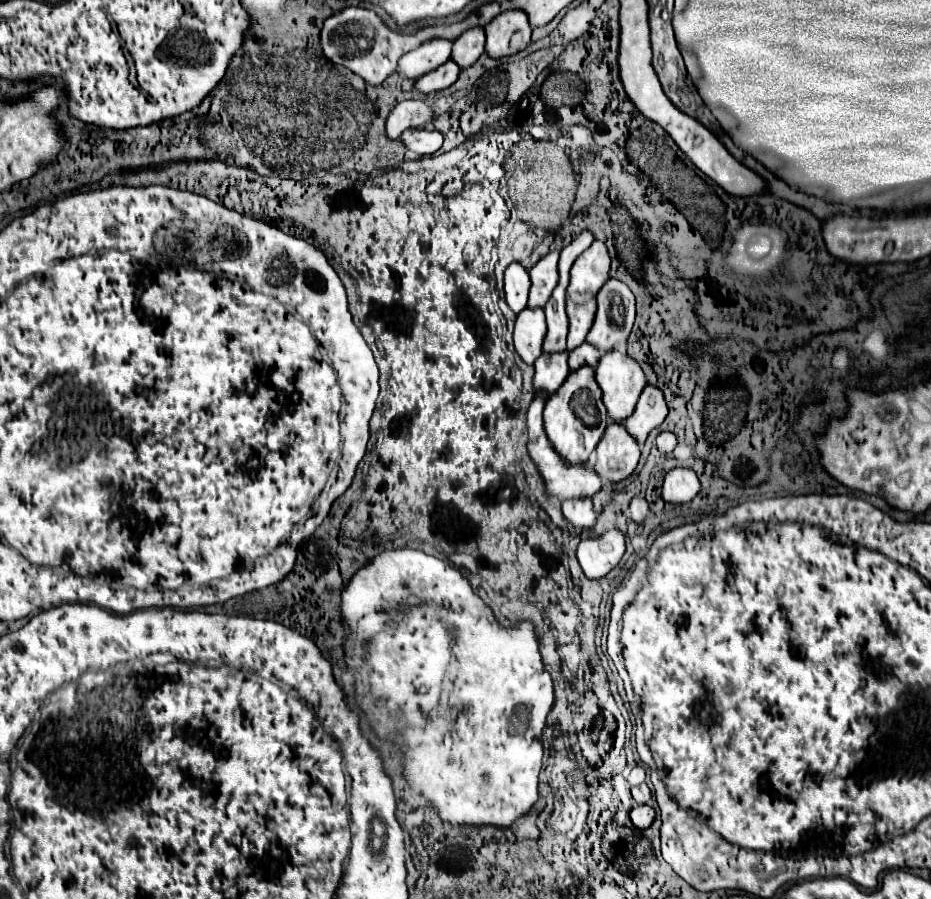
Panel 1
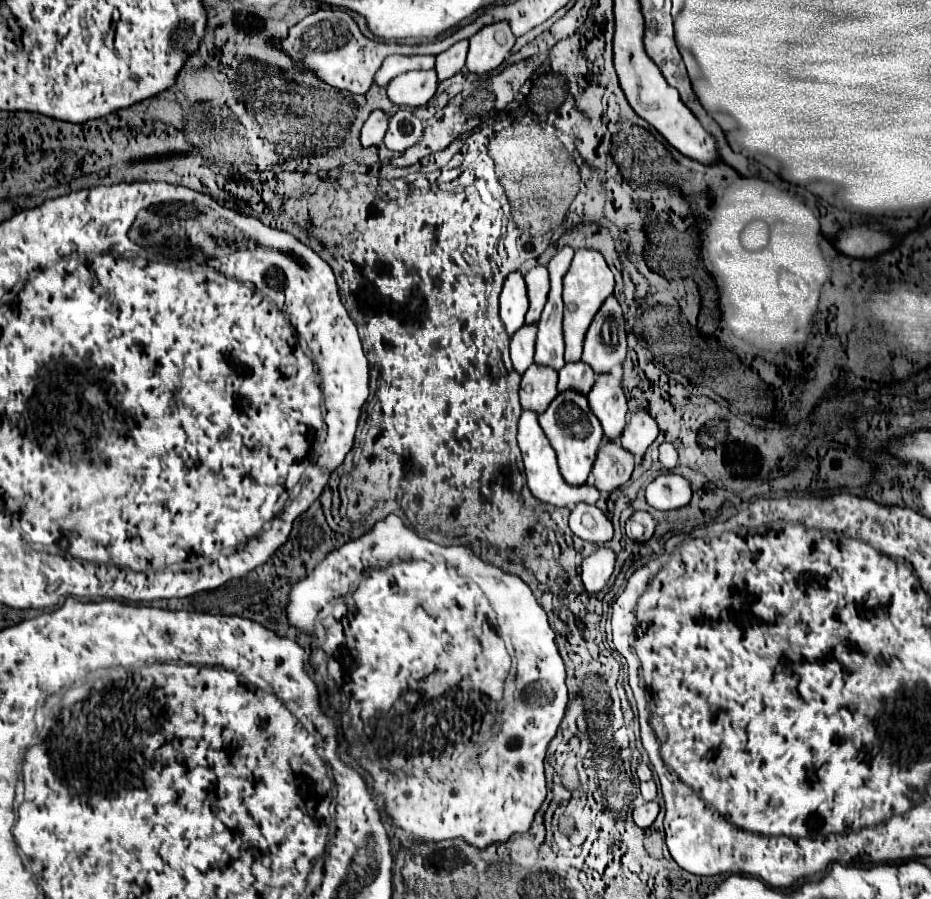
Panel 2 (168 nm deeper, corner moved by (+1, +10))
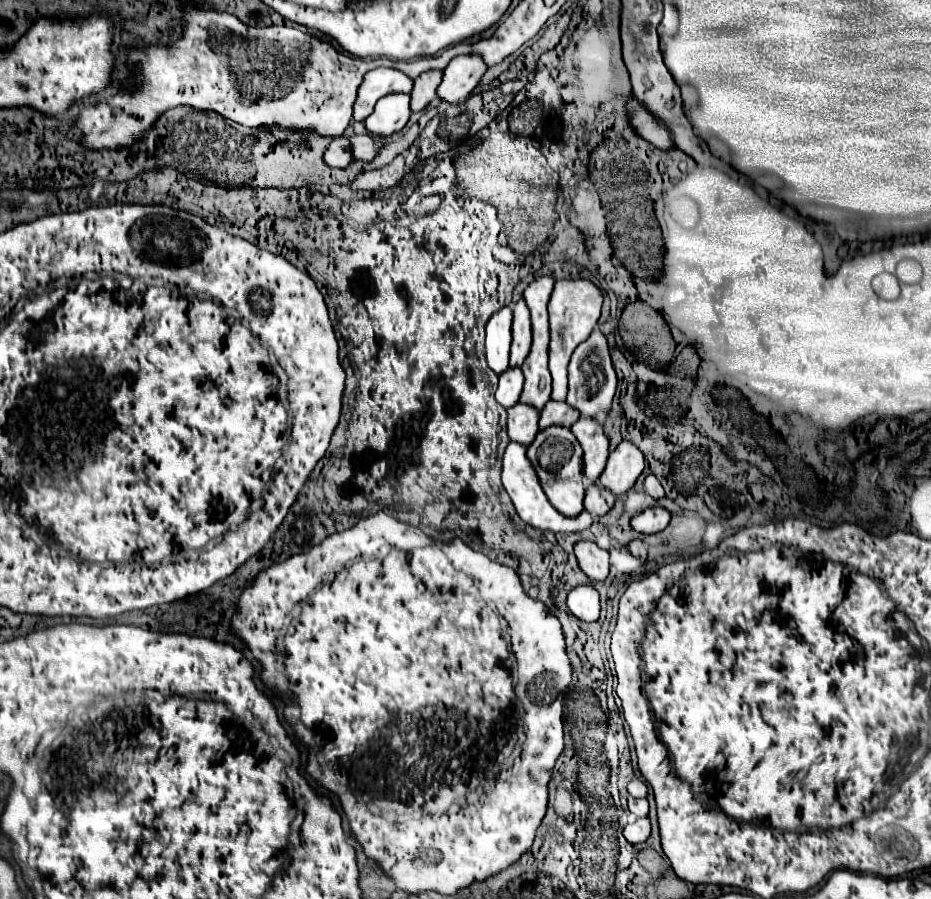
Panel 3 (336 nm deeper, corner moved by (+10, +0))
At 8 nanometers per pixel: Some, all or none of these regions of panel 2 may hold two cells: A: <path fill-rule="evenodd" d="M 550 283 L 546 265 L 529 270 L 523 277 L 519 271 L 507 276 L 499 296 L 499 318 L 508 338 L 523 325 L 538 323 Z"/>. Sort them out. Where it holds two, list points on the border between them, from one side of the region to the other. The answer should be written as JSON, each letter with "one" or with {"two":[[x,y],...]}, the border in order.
{"A":{"two":[[524,277],[528,299],[524,324]]}}

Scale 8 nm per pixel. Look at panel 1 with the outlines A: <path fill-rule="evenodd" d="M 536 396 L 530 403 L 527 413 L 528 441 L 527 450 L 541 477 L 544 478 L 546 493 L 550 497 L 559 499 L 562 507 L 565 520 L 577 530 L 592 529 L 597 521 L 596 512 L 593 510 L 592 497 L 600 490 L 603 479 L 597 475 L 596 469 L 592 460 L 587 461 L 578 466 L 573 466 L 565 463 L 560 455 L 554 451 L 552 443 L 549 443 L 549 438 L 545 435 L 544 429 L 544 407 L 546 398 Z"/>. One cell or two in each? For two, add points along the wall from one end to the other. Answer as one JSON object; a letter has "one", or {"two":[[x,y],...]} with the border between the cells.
{"A":{"two":[[591,497],[584,495],[581,498],[569,498],[561,501]]}}

